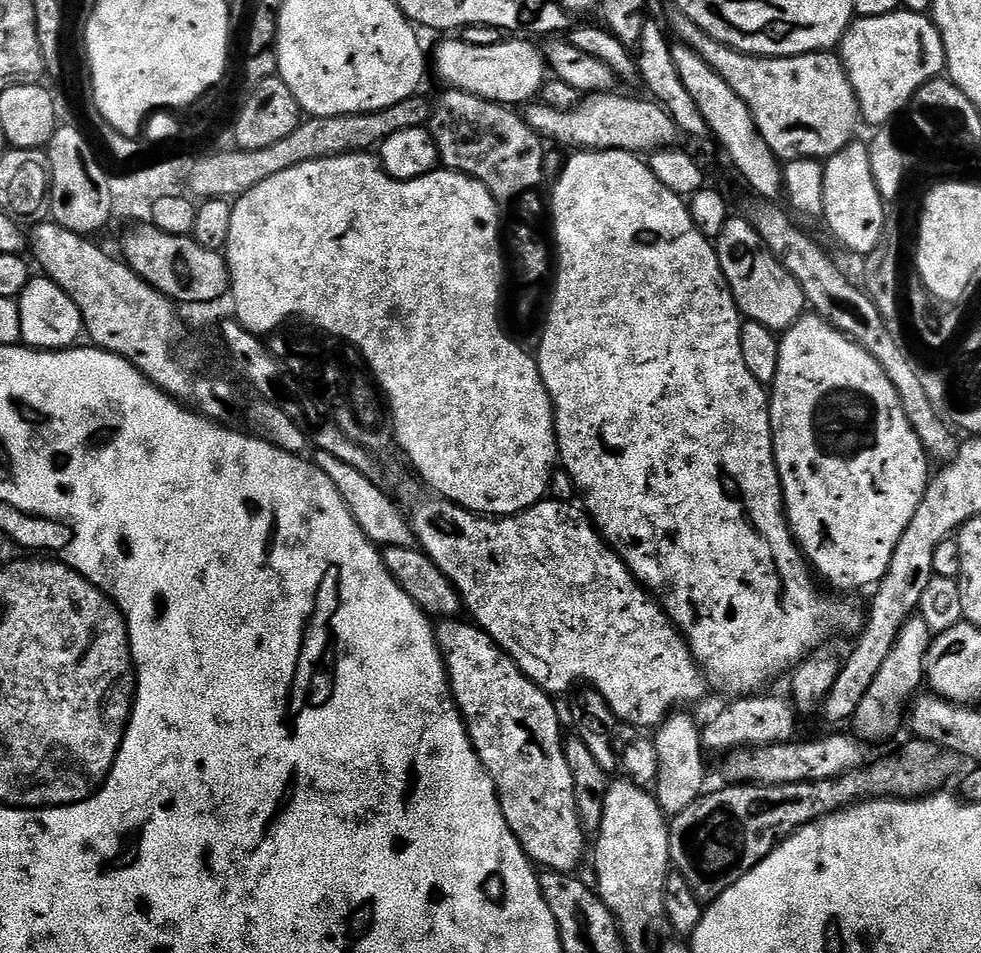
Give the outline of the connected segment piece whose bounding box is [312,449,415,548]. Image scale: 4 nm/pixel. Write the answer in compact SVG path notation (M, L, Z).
M315 449L313 455L312 462L334 482L335 488L342 494L342 498L352 516L358 522L359 528L373 544L380 548L394 546L411 548L415 545L415 536L412 532L411 523L405 515L402 516L381 485L376 485L364 474L358 472L356 468L344 464L344 462L338 460L332 454L328 454L328 452Z

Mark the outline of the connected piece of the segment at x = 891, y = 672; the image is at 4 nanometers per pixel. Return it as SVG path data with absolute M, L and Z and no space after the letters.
M918 614L908 619L899 630L890 654L886 656L886 661L882 662L877 677L870 684L870 689L859 703L852 719L852 726L855 728L853 731L863 741L884 740L899 730L903 718L905 721L908 703L915 697L919 691L918 686L922 686L926 678L924 661L927 659L932 637L928 624Z

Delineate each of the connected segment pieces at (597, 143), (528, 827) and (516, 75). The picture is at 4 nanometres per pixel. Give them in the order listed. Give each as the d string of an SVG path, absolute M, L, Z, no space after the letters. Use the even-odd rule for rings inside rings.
M615 91L588 94L577 108L551 108L548 104L532 102L523 109L524 120L541 137L573 144L576 150L622 150L648 154L661 146L672 146L681 139L672 116L651 99L635 100L632 96L616 96Z
M441 619L435 625L435 630L436 645L444 655L444 665L448 668L452 697L456 699L460 714L468 725L472 746L490 778L496 783L500 809L510 830L518 838L533 865L549 872L575 873L575 868L584 860L586 833L576 805L574 774L570 774L570 762L564 757L566 740L560 737L560 716L552 705L553 697L525 676L512 661L512 657L483 628L465 620Z
M463 38L441 40L444 41L436 48L436 72L449 89L469 92L472 96L505 106L524 106L539 97L536 95L544 84L546 57L537 45L535 48L531 44L531 39L504 38L496 45L472 45Z

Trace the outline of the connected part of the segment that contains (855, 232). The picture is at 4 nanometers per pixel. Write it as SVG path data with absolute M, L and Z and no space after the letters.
M853 142L848 145L848 147L844 148L838 154L834 154L833 156L827 157L826 163L824 164L824 215L822 217L823 223L828 223L828 228L833 232L834 235L837 236L839 243L843 245L843 247L847 248L852 252L857 252L862 256L868 256L874 250L874 246L878 246L878 242L882 238L882 234L884 233L884 214L886 211L886 201L880 197L878 194L878 186L874 186L874 174L870 170L870 154L868 153L867 147L862 143Z

